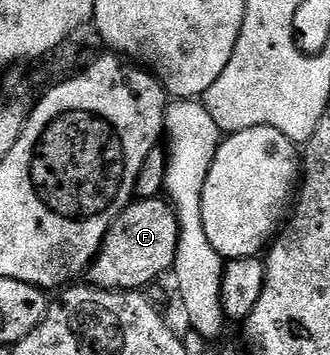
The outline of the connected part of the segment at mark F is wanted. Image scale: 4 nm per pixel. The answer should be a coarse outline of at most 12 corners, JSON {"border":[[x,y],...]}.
{"border":[[134,199],[88,270],[95,289],[142,291],[174,268],[176,218]]}

